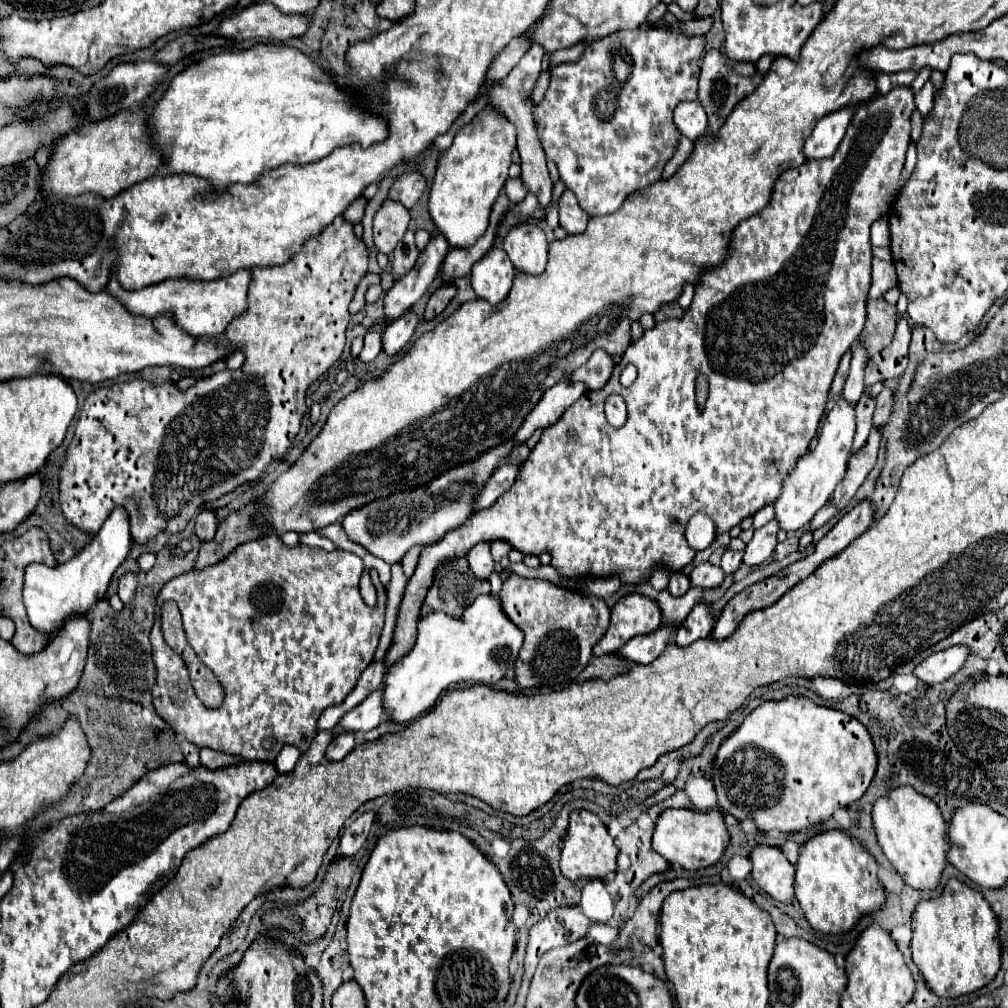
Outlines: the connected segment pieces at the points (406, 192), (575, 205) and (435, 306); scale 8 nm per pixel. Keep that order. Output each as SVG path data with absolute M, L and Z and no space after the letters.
M409 172L409 174L403 174L401 178L397 178L393 182L387 198L401 202L405 208L411 208L421 198L425 188L427 188L425 178L419 172Z
M565 190L563 196L559 198L559 218L567 234L581 234L587 226L589 216L581 210L579 202L575 202L575 196L571 194L571 190Z
M453 284L443 286L443 288L437 288L437 290L433 292L433 296L429 298L429 302L427 302L425 320L433 320L437 314L441 314L441 312L447 308L447 304L451 302L451 298L455 296L455 292L457 292L457 288L455 288Z

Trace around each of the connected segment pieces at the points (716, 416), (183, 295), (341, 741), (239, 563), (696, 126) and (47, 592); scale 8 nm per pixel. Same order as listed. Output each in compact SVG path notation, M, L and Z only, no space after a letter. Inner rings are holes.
M897 86L883 96L877 94L873 100L867 102L867 106L863 106L863 110L859 110L859 114L855 114L855 118L851 118L851 126L847 128L847 134L843 136L843 142L839 144L839 150L835 152L833 158L811 160L811 162L801 164L799 168L789 168L787 172L783 172L775 184L775 192L771 196L771 202L759 214L743 220L737 226L737 230L733 232L735 240L731 240L727 260L717 270L707 270L703 274L701 284L695 288L693 302L685 310L683 318L665 320L661 324L655 324L655 328L647 330L643 334L643 338L639 338L637 342L631 342L631 346L625 350L621 362L615 366L613 376L603 386L603 390L585 392L583 398L579 398L563 414L563 418L555 426L549 426L543 430L541 440L531 450L529 458L519 466L519 482L515 482L515 486L511 486L511 490L507 490L507 494L503 494L503 498L499 498L499 502L495 502L495 506L485 508L485 510L477 510L475 518L471 518L471 522L465 522L465 526L459 526L459 530L449 530L443 536L443 540L439 540L435 546L427 546L427 550L421 552L415 574L409 578L407 588L405 588L405 596L399 606L393 642L387 652L387 666L391 666L395 660L399 660L401 656L405 656L411 650L415 636L417 636L419 608L425 600L425 594L433 582L437 568L447 562L453 562L457 558L463 558L469 552L469 548L479 542L503 540L503 542L509 542L515 550L519 550L523 554L533 554L533 556L539 556L543 552L543 548L547 548L553 554L551 566L565 578L585 578L585 576L611 578L611 576L617 576L623 584L643 584L651 578L651 572L657 568L657 564L663 564L669 572L679 572L681 568L685 568L693 560L695 550L685 540L685 526L693 514L703 512L703 514L711 516L711 520L717 526L717 534L723 534L723 532L729 532L733 526L741 524L741 520L745 520L747 516L753 516L757 510L771 504L781 494L781 484L783 484L785 476L791 472L791 468L795 466L795 462L803 454L803 450L809 448L809 442L817 432L819 420L825 410L827 392L829 392L833 374L839 366L839 360L845 354L845 350L857 342L857 338L863 330L867 290L869 290L869 282L871 282L869 228L881 214L889 212L891 196L893 196L895 188L901 186L901 170L903 170L903 162L905 162L905 154L907 154L907 146L909 146L909 130L911 130L909 122L911 122L913 110L915 110L913 88L909 88L909 86L907 88ZM629 364L633 364L637 368L637 378L631 386L625 388L625 386L621 386L619 376L621 376L621 370ZM699 372L705 374L709 380L709 398L707 398L703 410L699 410L697 400L695 400L695 380L697 380ZM613 392L621 394L627 404L627 422L619 428L615 428L607 422L605 410L603 410L605 398Z
M239 270L227 278L217 278L215 282L187 282L187 278L175 278L163 281L155 286L149 286L139 292L127 292L115 282L109 280L107 292L119 298L121 304L127 306L129 312L153 318L159 312L173 310L177 324L195 336L221 336L225 328L247 312L247 292L251 284L251 270Z
M341 734L341 736L337 736L337 738L329 744L329 748L327 748L327 752L325 752L325 758L327 758L329 762L339 762L339 760L343 760L343 758L353 750L353 740L355 740L353 734Z
M267 534L259 540L237 546L227 558L219 560L207 570L191 570L171 578L157 596L155 624L151 630L153 660L157 680L151 690L157 714L185 740L197 748L211 748L217 752L241 756L241 760L273 762L283 746L295 746L301 752L317 734L317 720L325 708L341 706L345 696L355 688L361 672L373 662L375 648L381 638L385 620L385 586L375 570L369 570L371 582L377 590L377 604L367 606L359 592L359 580L365 564L359 556L345 550L321 550L303 544L287 546L279 536ZM163 600L175 600L181 612L183 628L189 646L199 660L215 674L225 690L225 700L219 708L207 708L197 698L183 658L163 640L161 634L161 606ZM273 734L277 744L273 750L261 746L263 738Z
M699 100L681 102L673 112L673 121L689 140L697 140L707 130L707 114Z
M115 508L111 516L105 520L103 528L93 536L91 544L77 552L69 562L57 564L53 568L43 564L27 566L23 598L31 626L45 636L55 636L67 620L79 614L87 614L91 606L105 596L113 572L121 566L121 562L127 558L131 550L129 546L131 534L127 512L123 508Z

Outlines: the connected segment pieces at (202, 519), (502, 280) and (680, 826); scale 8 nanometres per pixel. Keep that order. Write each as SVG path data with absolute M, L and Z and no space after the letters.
M203 510L197 516L197 522L195 522L195 536L201 542L209 542L215 536L215 530L217 530L217 518L215 518L215 514L211 510Z
M493 246L489 254L473 266L471 284L479 298L491 304L499 304L507 298L513 276L515 266L507 258L507 252L501 246Z
M671 808L665 810L657 824L655 824L655 834L653 834L653 848L669 862L677 864L687 870L701 870L707 866L713 866L721 860L729 846L731 838L723 820L721 810L689 810L689 808Z

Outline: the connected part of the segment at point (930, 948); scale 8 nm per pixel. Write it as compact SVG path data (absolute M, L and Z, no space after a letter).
M951 878L943 894L935 900L923 900L917 904L913 914L913 940L911 940L913 962L921 970L927 986L941 998L957 998L971 994L985 984L989 984L1001 966L1001 942L999 942L999 922L993 914L989 902L981 892L969 888L967 884Z

